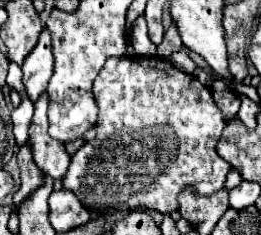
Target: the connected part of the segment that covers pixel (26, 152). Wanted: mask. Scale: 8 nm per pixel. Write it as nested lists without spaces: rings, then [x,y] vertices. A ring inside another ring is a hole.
[[[24,144],[20,148],[20,152],[18,152],[18,166],[20,166],[20,178],[22,178],[22,184],[16,190],[18,206],[20,206],[26,198],[30,198],[30,194],[34,194],[34,190],[38,186],[42,186],[44,174],[38,170],[38,166],[34,166],[34,160],[32,160],[32,154],[30,154],[30,144]]]

